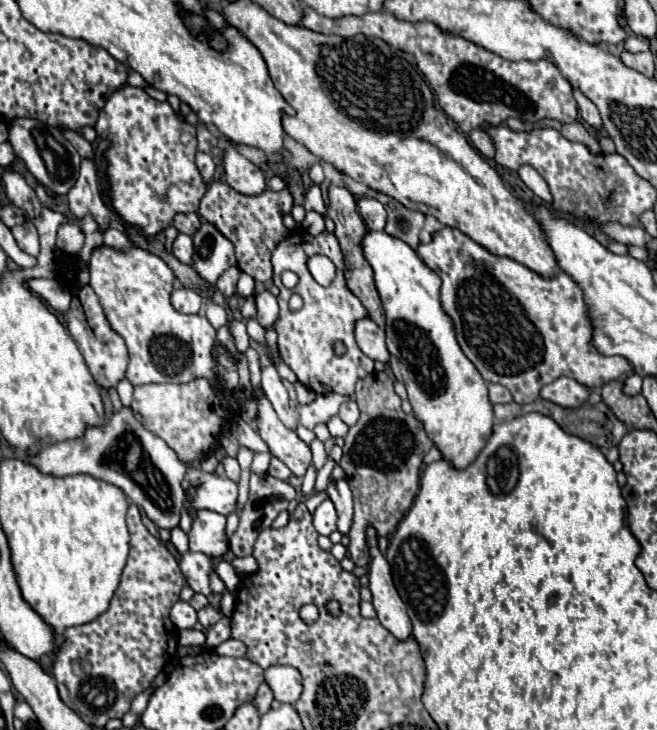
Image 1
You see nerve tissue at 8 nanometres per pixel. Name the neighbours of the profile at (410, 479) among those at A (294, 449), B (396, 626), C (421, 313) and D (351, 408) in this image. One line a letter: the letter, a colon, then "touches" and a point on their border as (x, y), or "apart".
A: apart
B: touches (366, 541)
C: touches (423, 429)
D: touches (359, 413)

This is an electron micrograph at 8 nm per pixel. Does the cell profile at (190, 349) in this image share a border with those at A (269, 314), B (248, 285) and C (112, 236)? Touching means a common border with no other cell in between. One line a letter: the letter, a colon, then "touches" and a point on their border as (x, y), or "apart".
A: apart
B: apart
C: touches (115, 248)

